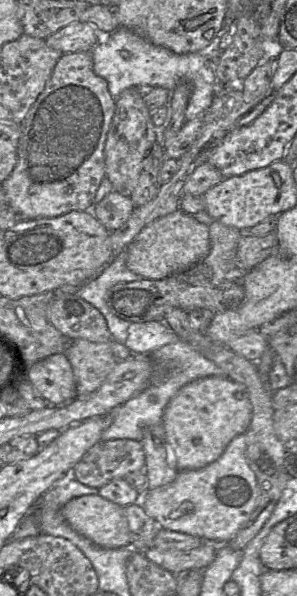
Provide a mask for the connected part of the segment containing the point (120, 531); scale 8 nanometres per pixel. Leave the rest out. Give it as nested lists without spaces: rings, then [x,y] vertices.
[[[84,495],[71,499],[62,507],[61,515],[74,531],[100,547],[117,549],[131,546],[124,508],[100,495]]]

